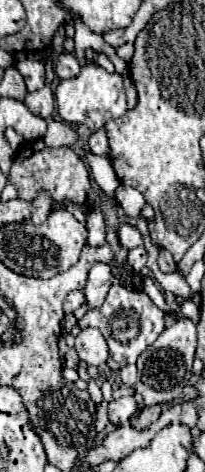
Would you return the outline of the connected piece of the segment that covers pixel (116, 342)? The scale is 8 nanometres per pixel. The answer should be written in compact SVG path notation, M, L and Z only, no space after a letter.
M113 283L107 293L105 303L97 309L89 309L77 321L77 325L81 329L97 327L109 343L107 365L111 369L121 369L127 363L135 363L137 357L161 335L161 331L165 329L165 313L155 307L155 303L147 297L147 293L125 289L121 283Z

